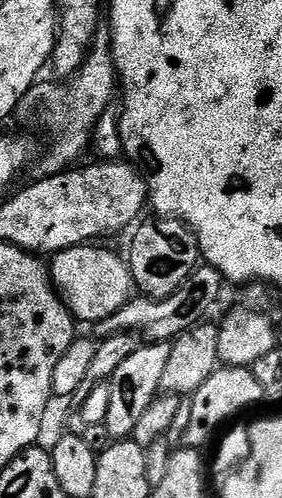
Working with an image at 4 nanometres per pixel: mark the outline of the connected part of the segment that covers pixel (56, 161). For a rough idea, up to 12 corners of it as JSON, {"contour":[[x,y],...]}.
{"contour":[[107,30],[74,76],[39,80],[18,108],[52,117],[37,178],[67,171],[118,95]]}

